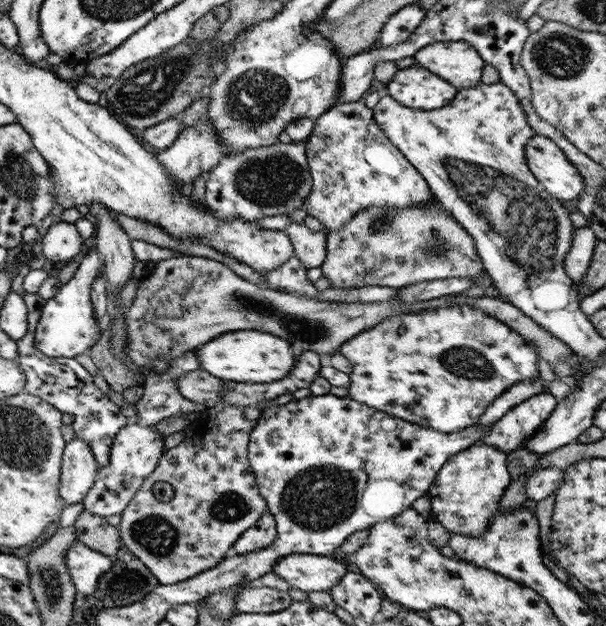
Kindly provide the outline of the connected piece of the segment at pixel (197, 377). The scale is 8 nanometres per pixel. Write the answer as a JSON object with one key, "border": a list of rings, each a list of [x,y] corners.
{"border":[[[201,368],[180,374],[176,385],[183,398],[201,404],[204,409],[215,406],[222,392],[222,379]]]}

